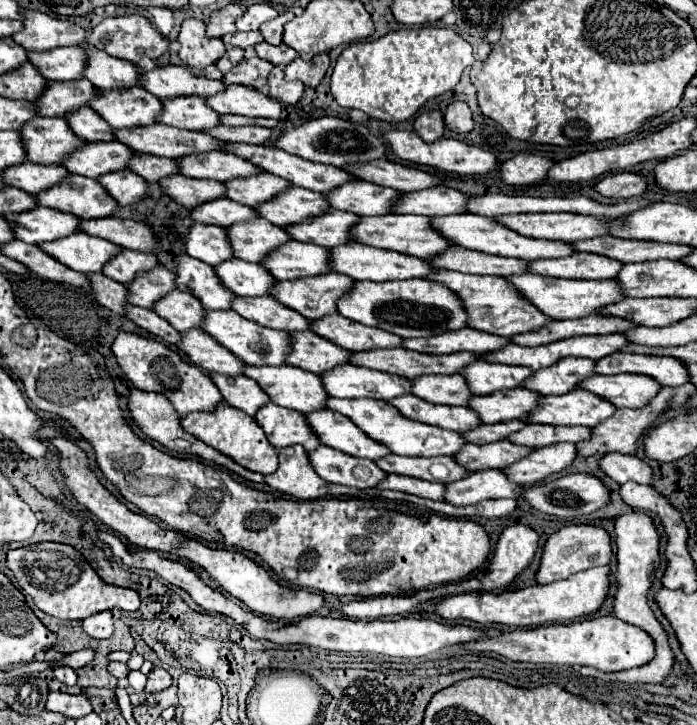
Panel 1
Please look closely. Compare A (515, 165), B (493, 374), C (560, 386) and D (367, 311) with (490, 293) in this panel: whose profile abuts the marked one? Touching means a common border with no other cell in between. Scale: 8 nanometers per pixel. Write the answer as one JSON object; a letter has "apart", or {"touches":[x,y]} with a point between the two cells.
{"A":"apart","B":"apart","C":"apart","D":{"touches":[454,296]}}

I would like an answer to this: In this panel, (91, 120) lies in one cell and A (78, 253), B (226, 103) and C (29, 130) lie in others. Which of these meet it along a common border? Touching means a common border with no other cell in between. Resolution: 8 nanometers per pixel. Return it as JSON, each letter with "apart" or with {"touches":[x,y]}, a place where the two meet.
{"A":"apart","B":"apart","C":{"touches":[72,129]}}

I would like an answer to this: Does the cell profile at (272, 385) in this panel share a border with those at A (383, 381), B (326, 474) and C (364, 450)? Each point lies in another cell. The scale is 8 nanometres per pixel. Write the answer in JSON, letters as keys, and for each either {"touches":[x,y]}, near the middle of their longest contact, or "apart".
{"A":{"touches":[322,386]},"B":"apart","C":{"touches":[313,410]}}

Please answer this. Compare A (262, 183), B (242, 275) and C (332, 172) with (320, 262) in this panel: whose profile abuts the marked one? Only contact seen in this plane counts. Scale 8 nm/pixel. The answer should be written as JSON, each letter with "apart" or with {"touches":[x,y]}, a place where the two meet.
{"A":"apart","B":{"touches":[267,271]},"C":"apart"}

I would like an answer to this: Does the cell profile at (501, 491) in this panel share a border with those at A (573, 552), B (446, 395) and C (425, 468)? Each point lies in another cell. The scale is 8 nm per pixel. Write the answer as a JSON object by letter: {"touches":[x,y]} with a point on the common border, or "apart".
{"A":"apart","B":"apart","C":{"touches":[456,479]}}

